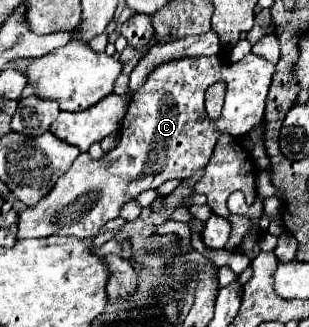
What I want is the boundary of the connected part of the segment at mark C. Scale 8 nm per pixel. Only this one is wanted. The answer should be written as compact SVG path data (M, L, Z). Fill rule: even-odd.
M247 54L237 64L221 62L217 56L205 56L205 58L179 58L157 66L153 72L149 72L143 86L131 96L131 102L119 132L119 144L111 152L103 154L99 160L93 160L87 152L81 154L73 162L69 172L57 180L55 188L37 206L25 208L19 212L17 238L45 238L51 234L93 238L105 222L119 218L123 204L137 198L141 192L159 188L163 182L173 178L189 178L193 172L205 168L221 132L233 138L241 138L251 128L261 124L273 68L275 66L271 62L267 62L257 54ZM215 82L225 84L226 94L220 119L211 122L205 112L205 90Z

